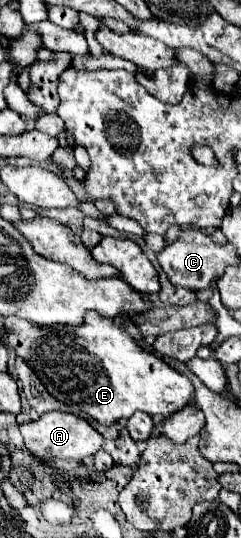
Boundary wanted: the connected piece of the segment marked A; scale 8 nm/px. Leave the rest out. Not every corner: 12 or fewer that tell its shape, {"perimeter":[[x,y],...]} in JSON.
{"perimeter":[[60,411],[22,423],[28,453],[44,465],[82,463],[104,443],[86,419]]}

